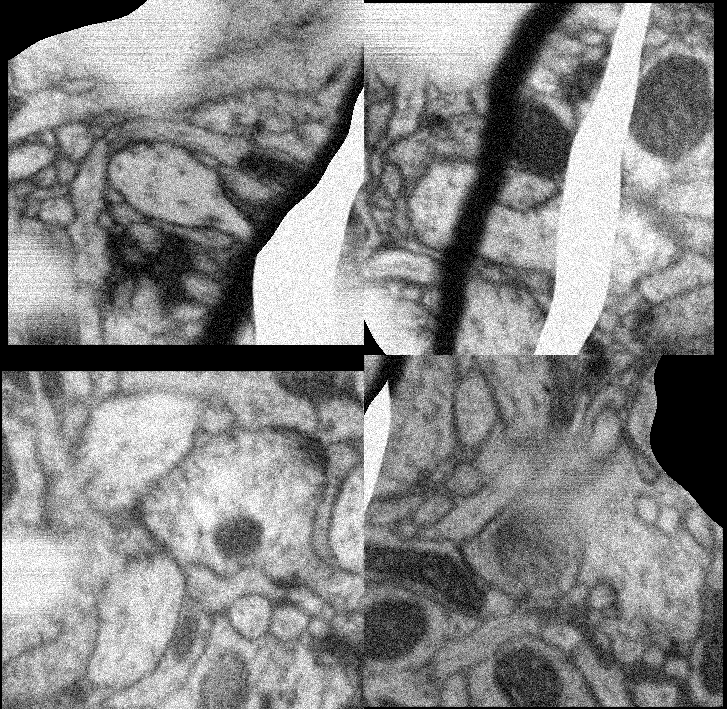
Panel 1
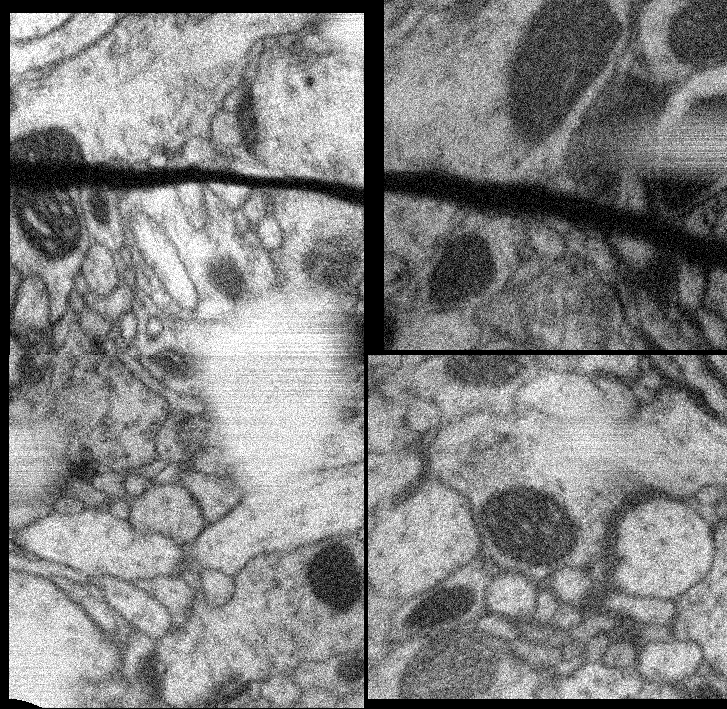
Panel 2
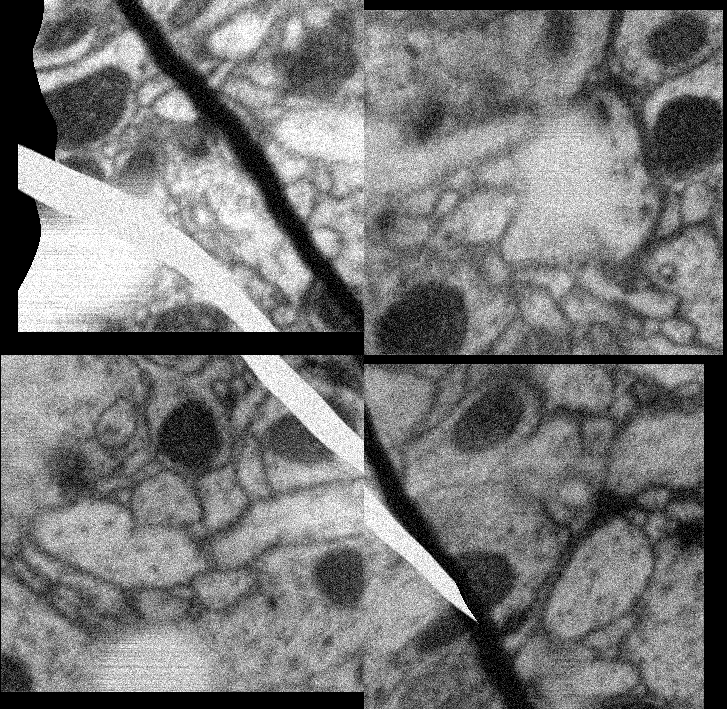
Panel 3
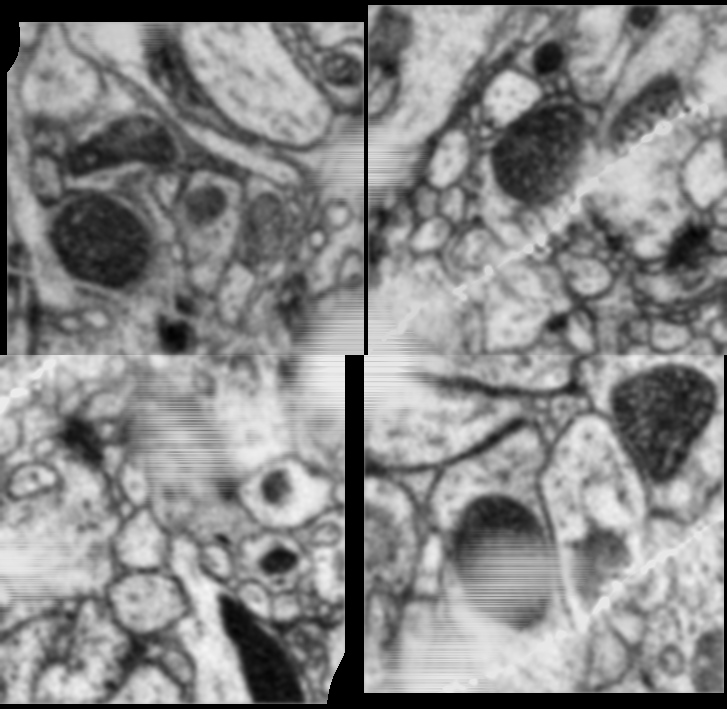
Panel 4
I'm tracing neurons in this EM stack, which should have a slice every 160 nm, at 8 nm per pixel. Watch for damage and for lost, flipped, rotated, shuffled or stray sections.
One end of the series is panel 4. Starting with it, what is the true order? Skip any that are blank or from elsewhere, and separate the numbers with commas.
4, 2, 3, 1

